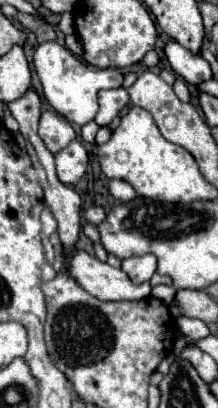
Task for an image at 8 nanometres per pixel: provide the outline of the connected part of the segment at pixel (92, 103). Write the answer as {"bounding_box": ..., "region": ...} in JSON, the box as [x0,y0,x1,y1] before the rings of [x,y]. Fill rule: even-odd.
{"bounding_box":[34,41,122,125],"region":[[[48,41],[38,45],[34,53],[34,67],[42,81],[44,95],[48,103],[70,123],[84,125],[94,119],[98,111],[98,91],[100,89],[114,89],[122,85],[122,73],[118,69],[96,69],[88,67],[80,59],[76,59],[66,47],[58,45],[56,41]]]}

